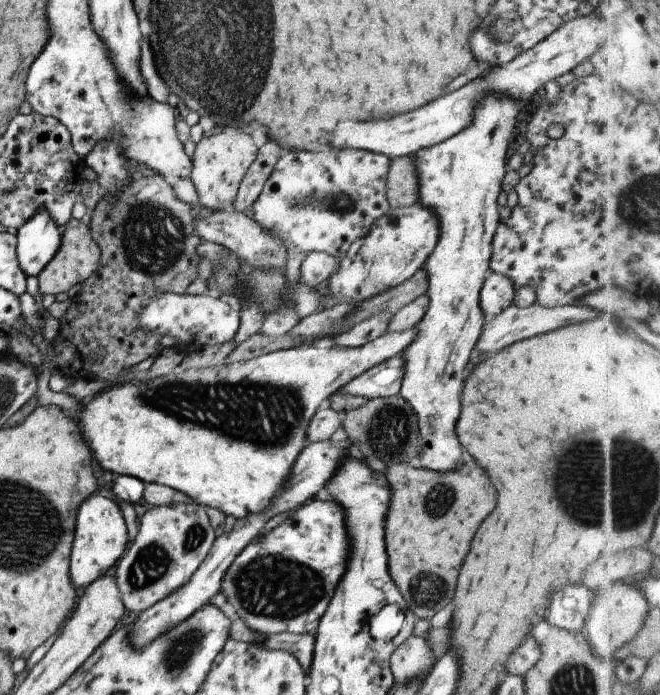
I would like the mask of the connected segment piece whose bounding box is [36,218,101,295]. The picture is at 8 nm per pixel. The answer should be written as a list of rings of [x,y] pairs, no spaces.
[[[72,218],[62,228],[64,234],[62,234],[60,250],[42,269],[42,272],[36,276],[38,278],[39,291],[42,295],[68,292],[72,286],[81,284],[100,268],[101,248],[91,237],[89,226]]]

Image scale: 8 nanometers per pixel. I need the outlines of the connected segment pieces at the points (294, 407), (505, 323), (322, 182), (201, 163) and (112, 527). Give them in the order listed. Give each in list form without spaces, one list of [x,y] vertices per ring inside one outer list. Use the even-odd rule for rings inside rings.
[[[416,327],[412,330],[404,330],[404,332],[387,332],[382,336],[367,342],[364,346],[356,348],[340,348],[340,346],[328,346],[328,348],[318,348],[314,344],[304,344],[304,346],[292,347],[289,349],[280,349],[262,356],[253,357],[250,360],[242,360],[240,362],[225,363],[217,367],[206,368],[188,368],[183,372],[172,372],[145,380],[141,376],[126,377],[121,382],[111,388],[100,390],[92,396],[88,403],[80,402],[82,406],[82,415],[75,419],[82,438],[86,442],[86,446],[97,458],[98,463],[104,471],[112,472],[114,475],[130,475],[139,478],[144,483],[156,483],[175,488],[184,494],[188,494],[194,503],[198,505],[210,506],[216,508],[220,512],[224,512],[225,516],[234,516],[236,520],[242,520],[250,514],[262,512],[270,506],[270,502],[274,500],[276,492],[284,487],[290,478],[292,466],[294,466],[296,458],[306,444],[306,430],[308,430],[308,422],[312,416],[316,414],[318,408],[326,403],[329,397],[337,390],[346,386],[350,380],[354,380],[356,376],[364,374],[370,368],[378,366],[378,364],[390,360],[396,354],[402,354],[404,348],[408,348],[408,344],[412,344],[412,340],[416,338]]]
[[[532,303],[528,308],[511,304],[502,314],[494,316],[494,319],[489,322],[484,322],[484,328],[482,328],[482,332],[480,332],[480,338],[476,340],[475,349],[484,356],[496,354],[496,352],[516,342],[556,330],[560,327],[570,326],[570,324],[594,320],[599,314],[600,313],[596,312],[596,310],[592,310],[592,308],[580,304],[552,308],[540,306],[538,303]]]
[[[340,150],[340,152],[290,152],[282,153],[272,174],[264,183],[260,196],[252,205],[253,219],[272,236],[278,236],[288,254],[286,288],[298,284],[302,261],[312,251],[322,251],[334,258],[344,258],[356,240],[364,238],[372,225],[386,214],[391,206],[387,197],[387,174],[390,158],[366,150]]]
[[[219,129],[216,134],[204,137],[196,143],[192,162],[194,170],[190,178],[200,198],[198,204],[210,210],[226,211],[232,209],[237,192],[250,165],[256,160],[258,148],[254,144],[252,135],[237,129]]]
[[[97,492],[80,504],[74,527],[74,540],[70,555],[70,580],[74,588],[86,588],[110,572],[124,554],[130,542],[126,522],[119,505]]]

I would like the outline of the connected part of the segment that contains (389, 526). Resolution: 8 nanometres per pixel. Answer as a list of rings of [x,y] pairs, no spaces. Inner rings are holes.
[[[396,462],[394,464],[390,464],[387,466],[387,470],[385,473],[386,480],[388,480],[388,486],[392,490],[392,500],[390,500],[390,506],[388,506],[388,516],[386,516],[386,520],[384,520],[384,532],[385,534],[385,544],[386,544],[386,552],[388,555],[388,570],[390,572],[390,576],[392,580],[396,583],[396,586],[399,588],[399,591],[402,593],[404,600],[408,603],[408,608],[412,611],[417,619],[431,619],[438,610],[442,610],[450,600],[452,600],[452,596],[454,596],[454,592],[456,592],[456,580],[458,580],[458,572],[460,572],[460,566],[462,566],[462,560],[466,558],[466,554],[468,554],[468,550],[470,550],[470,542],[472,542],[472,536],[474,536],[474,532],[478,530],[478,526],[480,526],[480,522],[496,508],[496,490],[494,490],[494,486],[490,484],[490,478],[488,478],[488,474],[474,462],[474,464],[462,464],[460,468],[456,470],[450,470],[450,472],[438,472],[433,470],[426,470],[421,466],[418,468],[414,468],[414,466],[410,466],[410,464],[406,464],[406,462]]]

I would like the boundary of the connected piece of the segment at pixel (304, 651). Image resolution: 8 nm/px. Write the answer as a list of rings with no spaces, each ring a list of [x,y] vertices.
[[[281,632],[269,635],[269,638],[266,638],[264,642],[264,648],[268,648],[268,650],[288,650],[296,657],[296,660],[308,675],[310,666],[312,666],[315,644],[315,636],[308,634],[308,632],[302,634]]]

